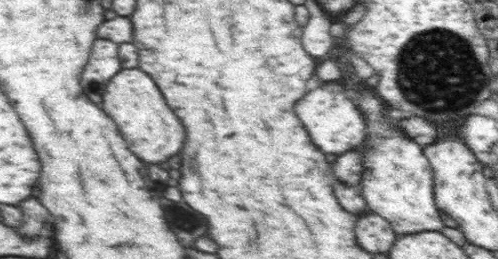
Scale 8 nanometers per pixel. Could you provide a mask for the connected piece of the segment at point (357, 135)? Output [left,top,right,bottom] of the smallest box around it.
[295,83,368,155]

